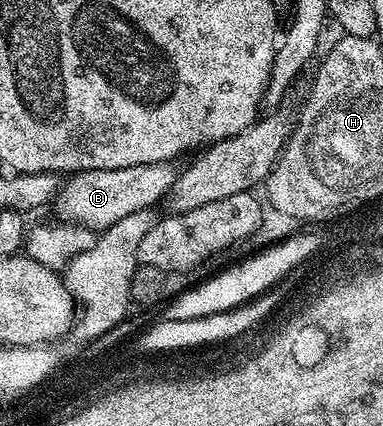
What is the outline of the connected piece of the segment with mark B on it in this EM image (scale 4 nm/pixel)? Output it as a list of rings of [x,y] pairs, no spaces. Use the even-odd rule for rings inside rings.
[[[173,162],[141,163],[124,169],[111,171],[80,171],[69,176],[61,184],[54,196],[52,209],[63,223],[73,223],[89,227],[91,232],[101,233],[116,225],[116,221],[128,217],[128,213],[153,208],[153,203],[161,204],[165,195],[176,181],[179,168]]]

